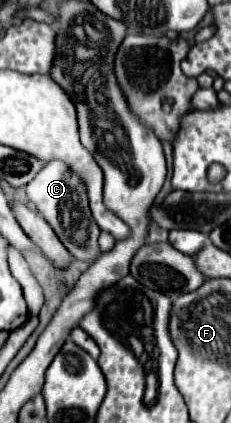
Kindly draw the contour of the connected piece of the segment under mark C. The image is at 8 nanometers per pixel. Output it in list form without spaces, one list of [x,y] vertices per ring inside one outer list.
[[[60,160],[48,162],[36,176],[24,186],[26,198],[36,204],[38,212],[44,216],[44,220],[52,226],[60,242],[68,248],[68,252],[82,262],[92,262],[100,256],[100,246],[98,246],[98,234],[100,228],[96,226],[90,208],[88,208],[88,196],[82,180],[68,170],[68,166]]]

